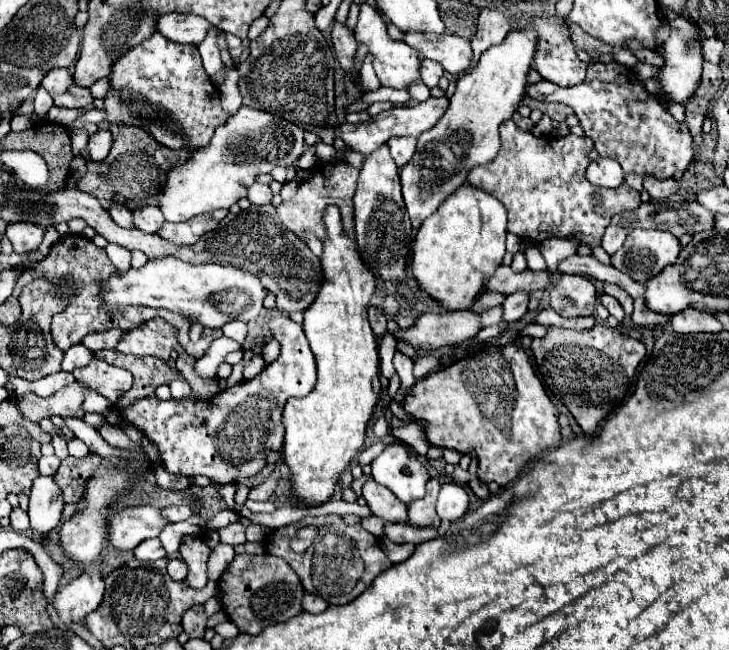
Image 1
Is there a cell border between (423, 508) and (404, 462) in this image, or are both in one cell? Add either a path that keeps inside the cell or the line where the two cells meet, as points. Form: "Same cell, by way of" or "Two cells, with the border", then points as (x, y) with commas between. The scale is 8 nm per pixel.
Two cells, with the border (407, 504), (412, 503), (412, 501), (417, 501), (418, 499), (423, 499), (425, 497), (426, 485), (431, 478)

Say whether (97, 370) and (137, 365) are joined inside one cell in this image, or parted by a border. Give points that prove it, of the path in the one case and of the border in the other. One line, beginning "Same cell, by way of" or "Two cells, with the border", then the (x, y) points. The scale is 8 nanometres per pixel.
Two cells, with the border (94, 358), (101, 359), (116, 367), (127, 369), (134, 376), (132, 389), (123, 394), (115, 406)

